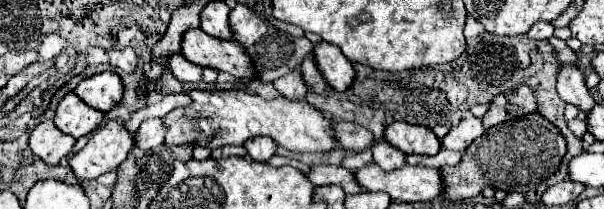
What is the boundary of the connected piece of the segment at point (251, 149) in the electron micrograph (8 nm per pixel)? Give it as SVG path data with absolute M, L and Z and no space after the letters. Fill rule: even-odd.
M252 137L244 143L244 147L248 155L260 163L268 163L268 159L276 153L276 143L268 137Z

